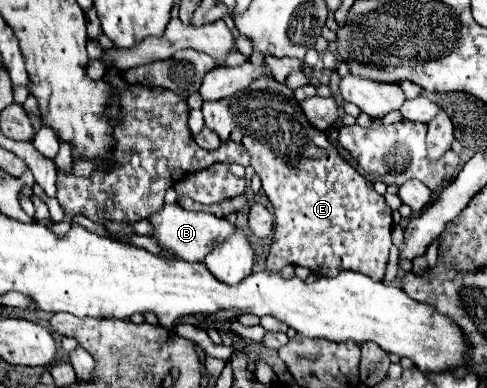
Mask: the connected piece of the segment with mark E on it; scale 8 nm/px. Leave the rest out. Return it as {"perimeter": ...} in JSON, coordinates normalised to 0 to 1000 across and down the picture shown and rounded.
{"perimeter":[[[534,201],[522,216],[513,216],[505,232],[497,232],[497,237],[489,237],[480,247],[468,247],[468,253],[456,253],[456,258],[439,258],[439,263],[419,263],[415,268],[415,294],[419,294],[423,325],[431,335],[439,335],[452,351],[452,361],[480,361],[480,366],[497,371],[509,387],[509,397],[513,397],[513,428],[534,454],[538,485],[542,485],[550,515],[559,521],[559,531],[563,531],[567,593],[563,593],[563,619],[559,619],[554,655],[550,655],[550,686],[546,686],[550,696],[579,696],[587,680],[604,680],[604,686],[628,686],[628,691],[637,691],[641,701],[649,701],[657,711],[690,711],[702,691],[710,691],[710,696],[743,701],[743,706],[760,711],[764,722],[784,722],[789,716],[793,680],[797,680],[797,644],[805,634],[805,613],[801,613],[801,603],[805,603],[805,541],[789,521],[789,505],[768,495],[764,469],[752,469],[752,459],[698,402],[694,381],[674,361],[674,345],[653,335],[649,325],[641,325],[632,314],[628,294],[616,278],[616,263],[604,253],[604,232],[600,227],[591,227],[587,216],[567,211],[563,201]]]}

